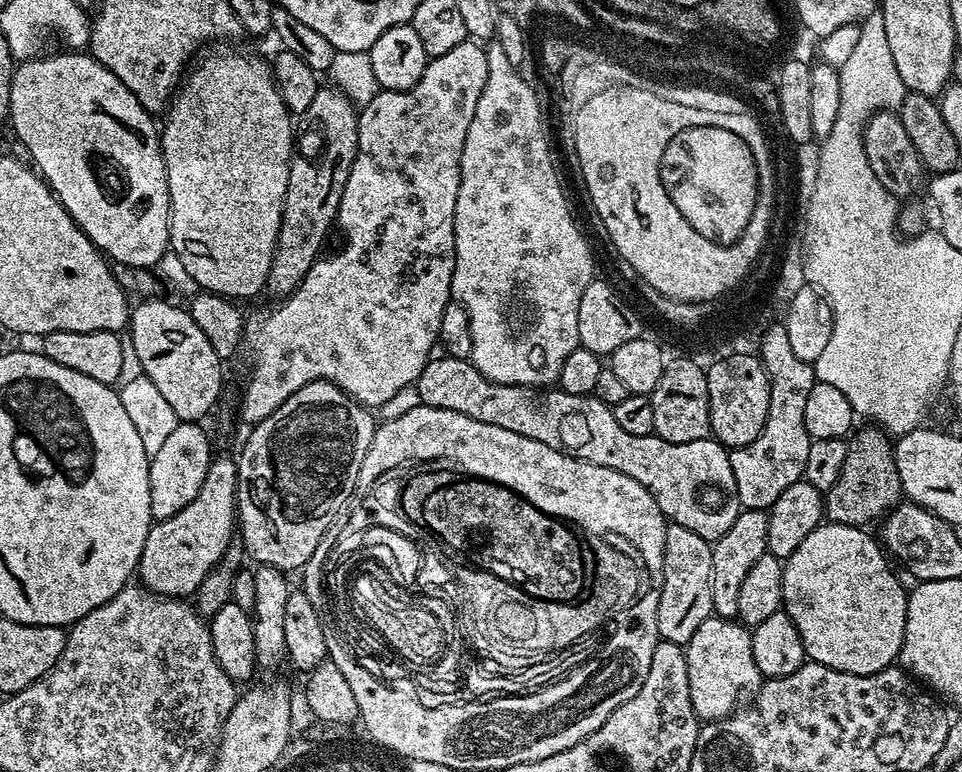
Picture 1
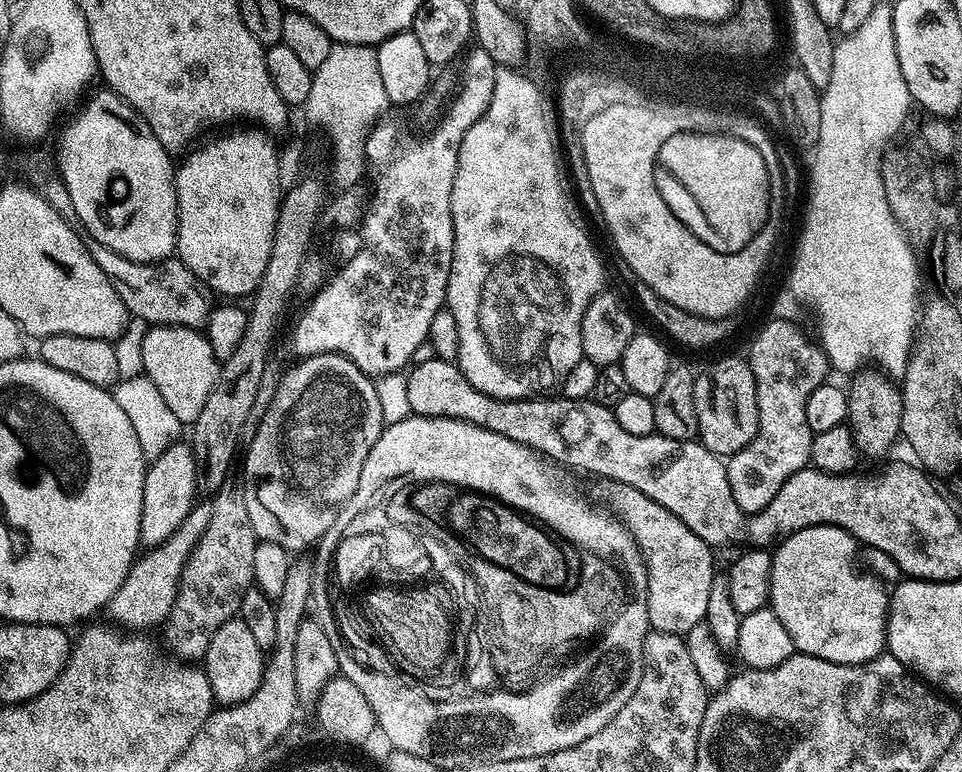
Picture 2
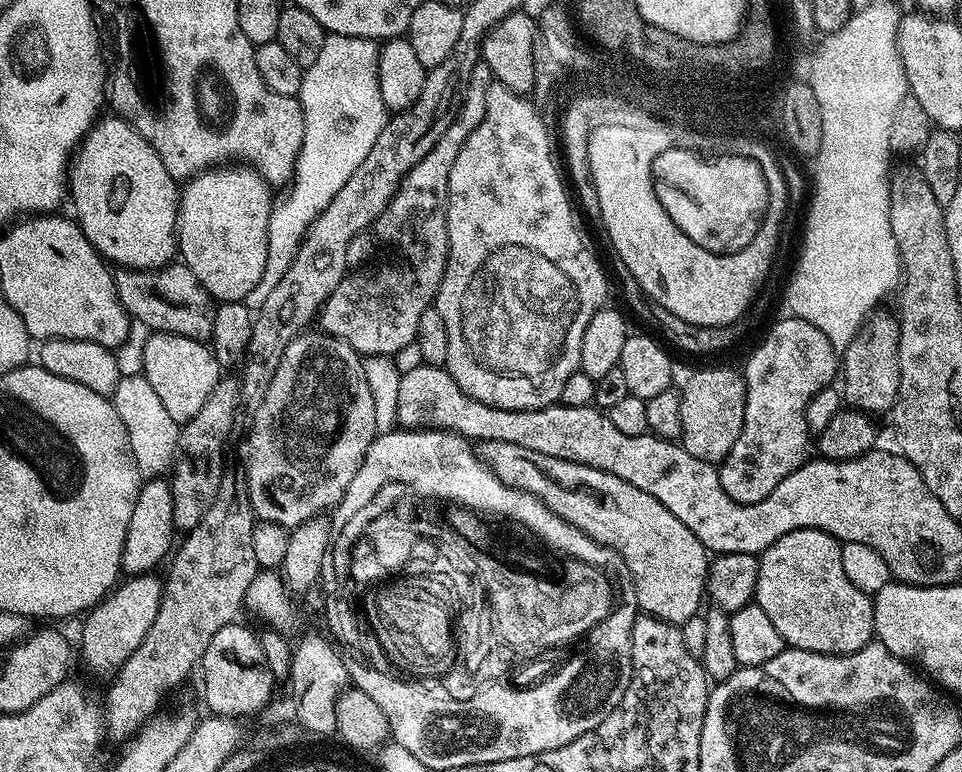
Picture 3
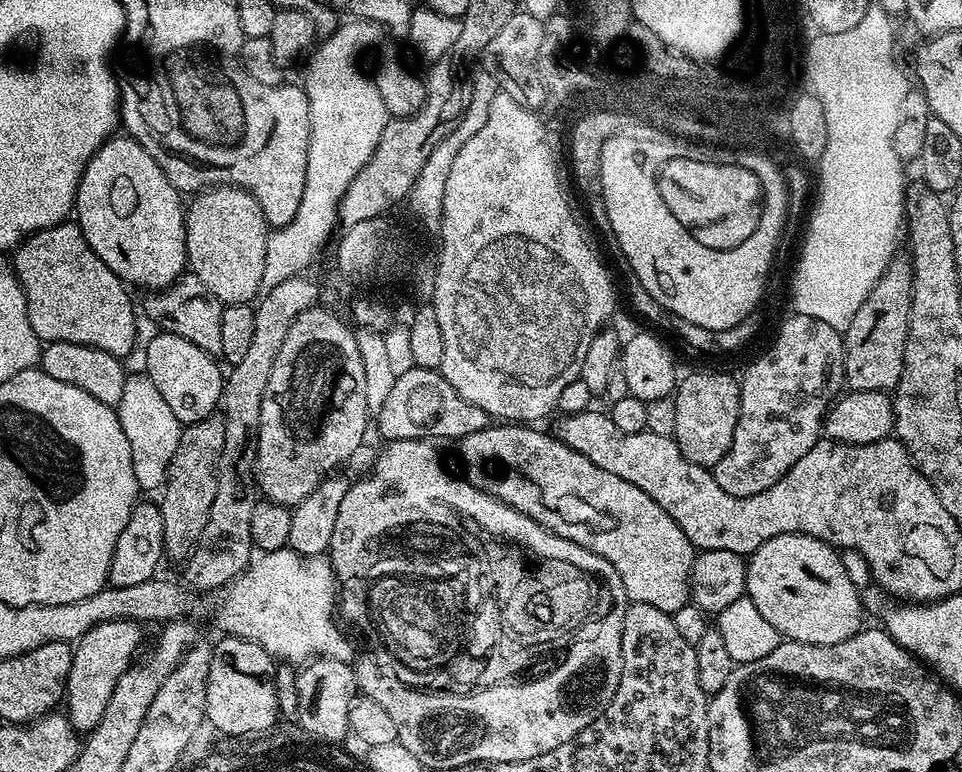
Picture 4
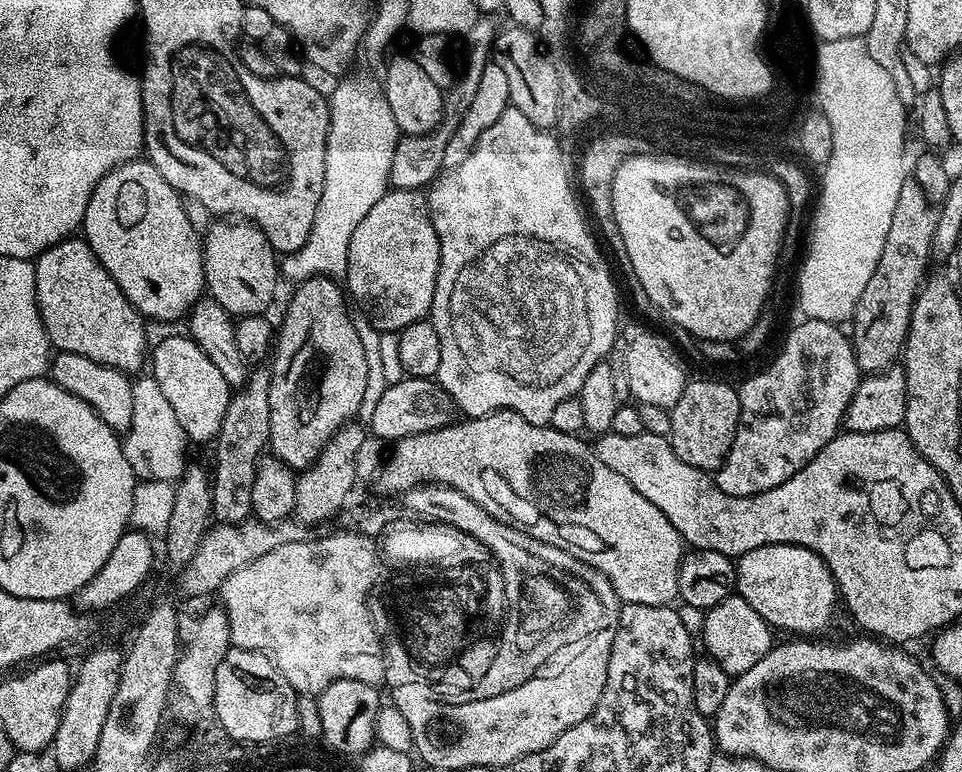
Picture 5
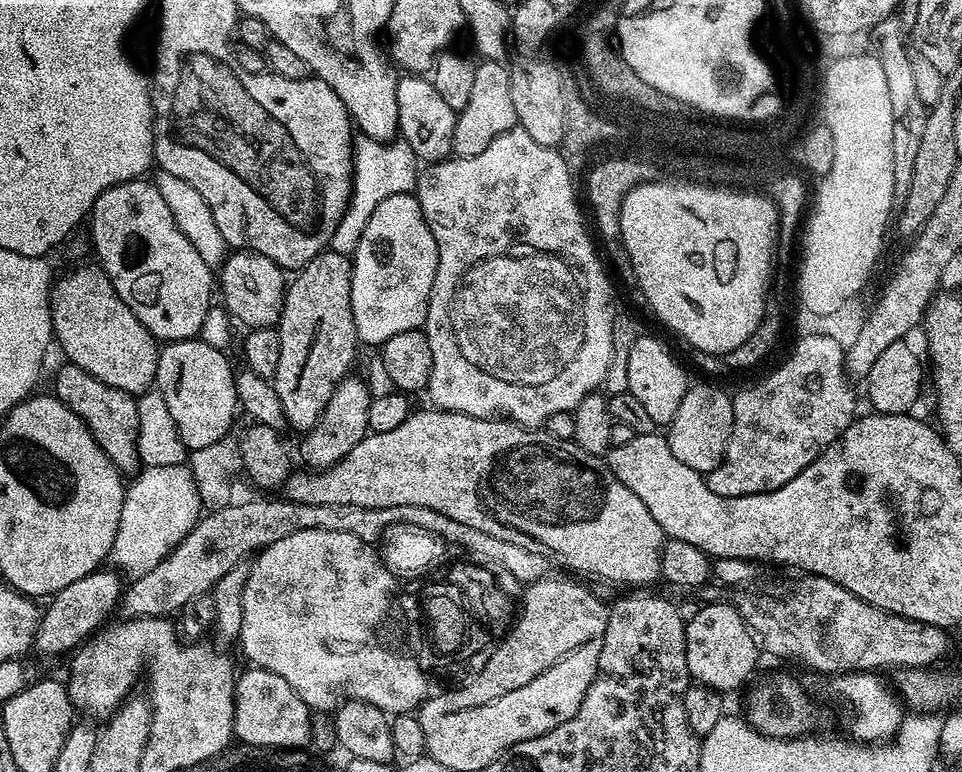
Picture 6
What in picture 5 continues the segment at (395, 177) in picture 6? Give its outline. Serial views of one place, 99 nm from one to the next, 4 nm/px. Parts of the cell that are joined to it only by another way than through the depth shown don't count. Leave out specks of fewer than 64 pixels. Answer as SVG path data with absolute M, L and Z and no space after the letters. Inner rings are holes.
M344 78L333 90L328 101L328 141L326 142L326 174L322 186L322 196L318 202L318 210L314 214L314 224L310 226L310 236L306 242L287 257L288 272L293 281L309 280L311 276L330 276L340 278L348 271L348 251L350 238L354 230L358 230L358 222L370 214L370 206L378 202L384 193L389 191L390 162L394 162L394 150L402 135L398 122L394 122L394 114L390 114L390 106L384 97L384 89L379 83L367 84L364 80L348 80Z

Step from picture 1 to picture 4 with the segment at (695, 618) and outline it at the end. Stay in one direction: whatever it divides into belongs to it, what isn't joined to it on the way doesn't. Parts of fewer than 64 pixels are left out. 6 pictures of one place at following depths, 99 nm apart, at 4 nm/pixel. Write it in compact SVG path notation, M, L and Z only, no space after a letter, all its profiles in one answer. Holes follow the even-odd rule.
M504 422L497 432L485 430L478 434L466 434L459 442L460 460L464 463L463 475L486 494L502 503L518 509L522 514L534 518L547 532L558 534L610 562L618 570L619 587L631 603L658 606L658 610L669 614L682 610L690 603L692 567L696 562L697 549L686 538L682 526L658 506L634 482L609 474L602 466L594 466L590 458L565 448L551 435L535 432L535 427L521 426L516 422Z

